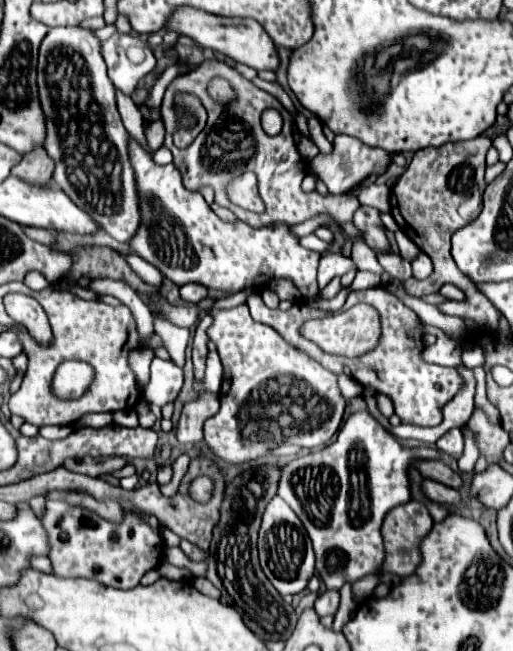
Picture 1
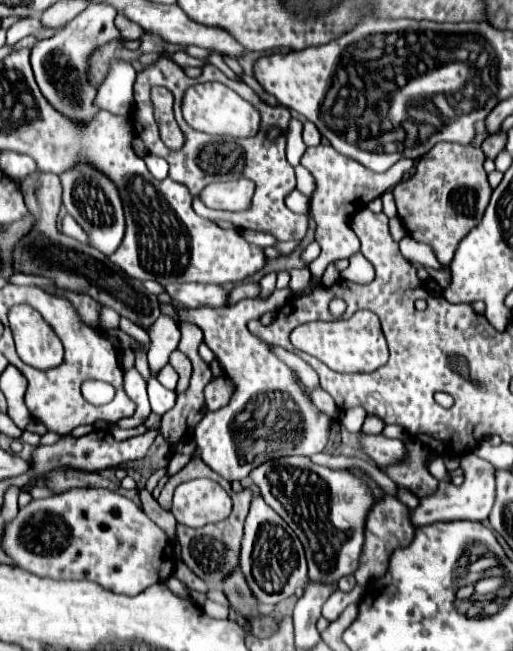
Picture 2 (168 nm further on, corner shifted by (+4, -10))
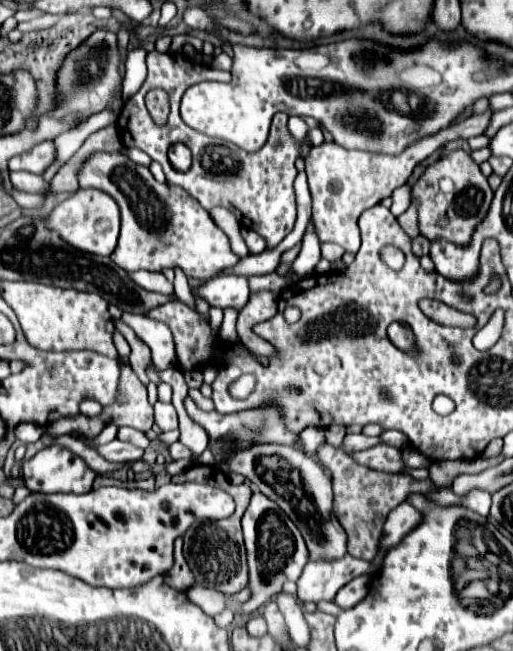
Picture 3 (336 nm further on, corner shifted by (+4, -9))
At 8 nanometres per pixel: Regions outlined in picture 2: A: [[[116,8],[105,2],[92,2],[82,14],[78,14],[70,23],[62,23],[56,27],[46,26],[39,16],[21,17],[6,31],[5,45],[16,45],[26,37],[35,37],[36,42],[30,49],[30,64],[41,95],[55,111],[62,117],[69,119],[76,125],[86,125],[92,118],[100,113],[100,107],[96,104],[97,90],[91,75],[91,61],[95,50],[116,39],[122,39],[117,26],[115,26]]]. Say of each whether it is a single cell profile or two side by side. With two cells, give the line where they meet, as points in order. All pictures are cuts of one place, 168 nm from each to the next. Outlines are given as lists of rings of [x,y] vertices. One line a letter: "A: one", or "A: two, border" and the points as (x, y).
A: two, border (68, 24), (50, 37), (36, 41)

